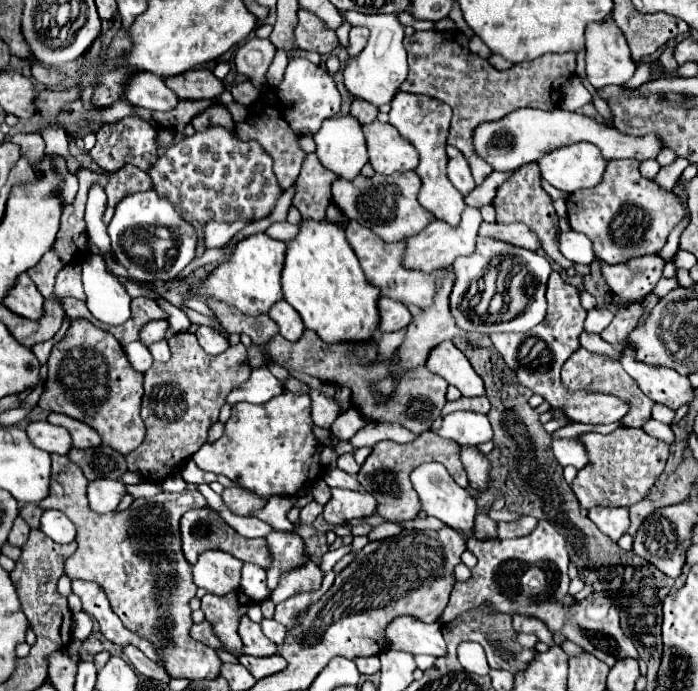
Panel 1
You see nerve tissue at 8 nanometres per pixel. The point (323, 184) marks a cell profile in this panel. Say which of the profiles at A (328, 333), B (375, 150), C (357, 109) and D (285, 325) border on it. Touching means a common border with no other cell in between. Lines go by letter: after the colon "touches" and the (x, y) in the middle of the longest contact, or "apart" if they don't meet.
A: touches (313, 218)
B: apart
C: apart
D: apart

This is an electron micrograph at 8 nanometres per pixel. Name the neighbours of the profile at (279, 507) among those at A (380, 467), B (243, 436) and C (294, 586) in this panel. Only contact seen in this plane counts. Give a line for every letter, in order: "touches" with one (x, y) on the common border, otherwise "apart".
A: apart
B: touches (280, 495)
C: apart

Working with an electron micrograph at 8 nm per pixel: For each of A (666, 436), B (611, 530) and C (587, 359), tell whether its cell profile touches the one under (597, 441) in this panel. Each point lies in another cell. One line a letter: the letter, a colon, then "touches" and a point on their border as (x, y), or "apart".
A: touches (653, 436)
B: touches (608, 505)
C: touches (630, 426)

